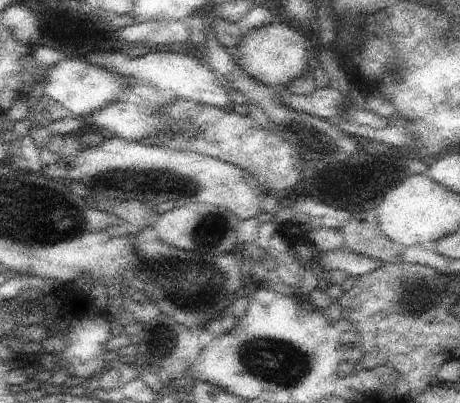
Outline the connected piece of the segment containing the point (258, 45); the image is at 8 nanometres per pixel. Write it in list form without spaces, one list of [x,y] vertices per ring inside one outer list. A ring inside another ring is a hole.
[[[276,19],[270,24],[246,33],[231,52],[237,65],[252,78],[271,87],[283,87],[295,78],[300,78],[310,67],[308,63],[308,40],[298,30],[288,26],[284,19]]]

